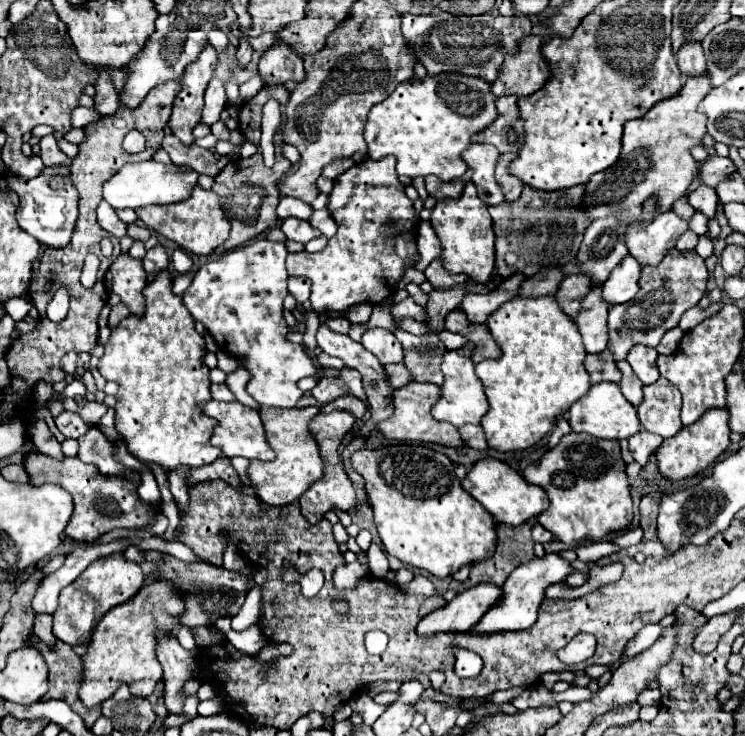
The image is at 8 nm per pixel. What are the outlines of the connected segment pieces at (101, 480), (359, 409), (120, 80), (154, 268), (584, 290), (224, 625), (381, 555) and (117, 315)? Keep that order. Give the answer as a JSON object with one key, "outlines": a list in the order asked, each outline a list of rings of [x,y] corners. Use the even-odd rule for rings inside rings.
{"outlines":[[[[28,452],[24,456],[24,468],[28,472],[28,482],[30,484],[58,484],[60,488],[66,488],[66,492],[72,494],[74,500],[74,512],[72,520],[66,528],[66,536],[72,540],[82,540],[82,542],[94,542],[102,534],[114,530],[114,528],[142,528],[152,522],[154,514],[158,514],[158,508],[152,508],[144,504],[138,494],[136,486],[126,482],[124,478],[114,478],[114,476],[102,476],[94,464],[86,464],[78,458],[64,458],[64,460],[52,460],[40,452]]],[[[350,400],[350,402],[330,402],[326,406],[322,406],[322,412],[332,412],[332,410],[348,410],[352,412],[356,418],[362,418],[366,414],[366,406],[360,400]]],[[[108,68],[108,74],[112,76],[114,88],[120,92],[124,92],[124,80],[128,80],[128,70],[126,68]]],[[[158,244],[158,246],[150,248],[150,250],[146,252],[142,264],[144,264],[144,270],[146,270],[146,272],[160,272],[160,270],[168,268],[168,266],[170,266],[170,260],[168,260],[168,256],[166,256],[164,246]]],[[[574,274],[574,276],[566,276],[564,282],[560,284],[556,298],[560,308],[574,318],[580,312],[580,304],[584,300],[584,296],[590,292],[590,284],[592,280],[588,280],[588,276],[584,274]]],[[[231,616],[219,617],[214,626],[223,631],[226,639],[239,651],[254,655],[265,645],[266,640],[258,624],[252,624],[243,631],[236,632],[231,628]]],[[[372,543],[367,550],[368,565],[370,572],[375,578],[384,579],[390,570],[387,555],[384,550],[375,543]]],[[[118,302],[116,306],[112,306],[110,318],[108,318],[108,328],[110,328],[110,330],[116,330],[116,326],[120,324],[120,320],[126,318],[128,314],[130,314],[130,312],[128,312],[128,308],[124,306],[124,302]]]]}

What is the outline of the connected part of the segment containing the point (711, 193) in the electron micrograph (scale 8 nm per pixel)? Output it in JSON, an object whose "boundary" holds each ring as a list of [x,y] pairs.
{"boundary":[[[700,184],[696,190],[688,192],[688,202],[694,206],[694,210],[700,210],[700,212],[704,212],[708,218],[712,218],[714,212],[716,212],[718,196],[716,196],[716,190],[708,188],[706,184]]]}

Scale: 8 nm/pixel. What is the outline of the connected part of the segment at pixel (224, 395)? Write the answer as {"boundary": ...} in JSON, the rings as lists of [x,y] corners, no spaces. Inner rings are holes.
{"boundary":[[[212,384],[212,398],[214,400],[224,400],[224,402],[232,402],[234,394],[230,392],[230,388],[226,384]]]}

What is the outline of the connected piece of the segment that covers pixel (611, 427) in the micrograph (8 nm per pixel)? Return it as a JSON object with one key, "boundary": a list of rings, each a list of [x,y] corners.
{"boundary":[[[600,382],[594,384],[586,396],[582,396],[570,410],[568,410],[568,422],[572,426],[574,432],[586,432],[592,434],[596,438],[630,438],[632,434],[636,434],[642,424],[638,420],[636,408],[632,404],[628,404],[628,400],[624,400],[624,394],[620,392],[620,386],[614,382]]]}

